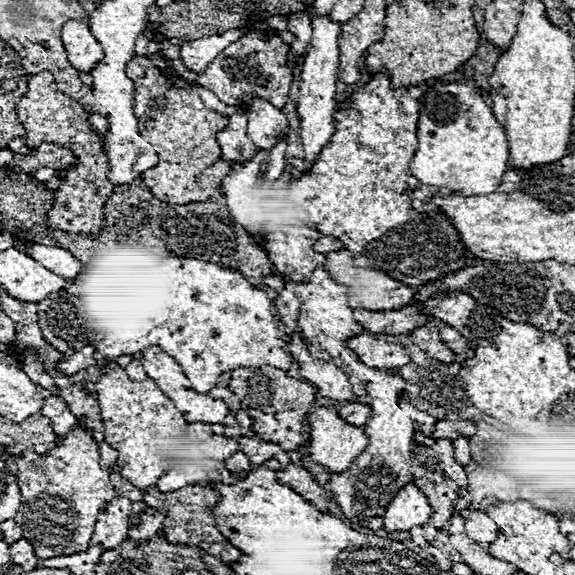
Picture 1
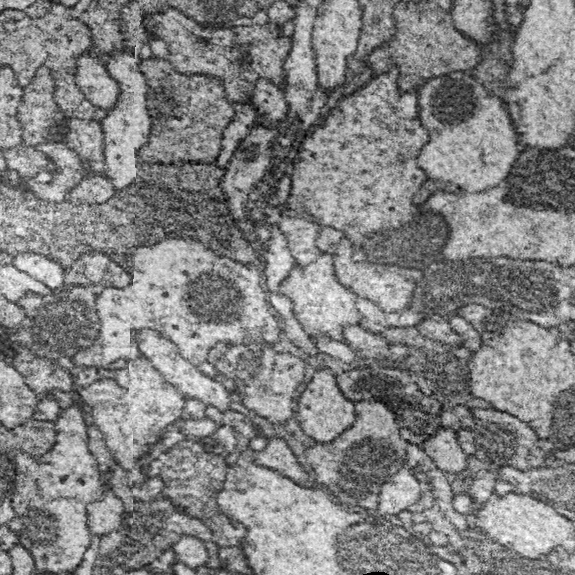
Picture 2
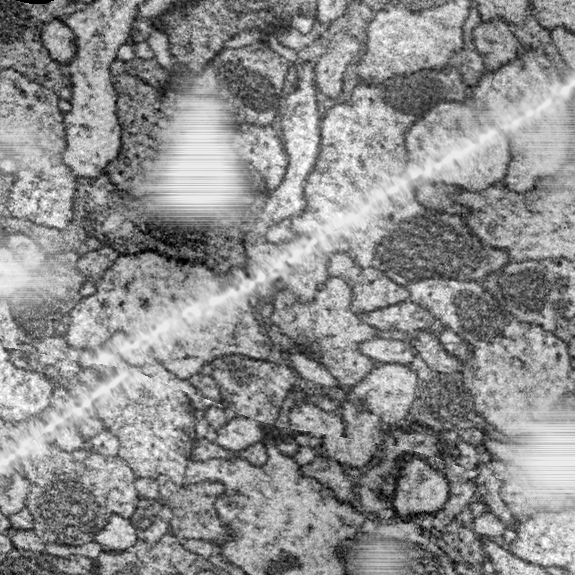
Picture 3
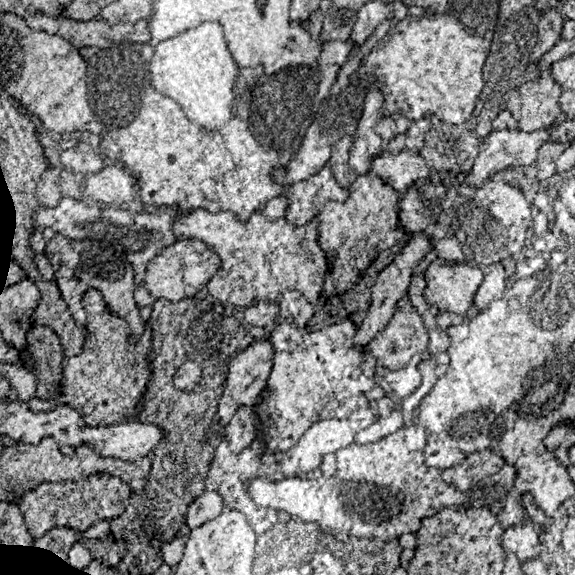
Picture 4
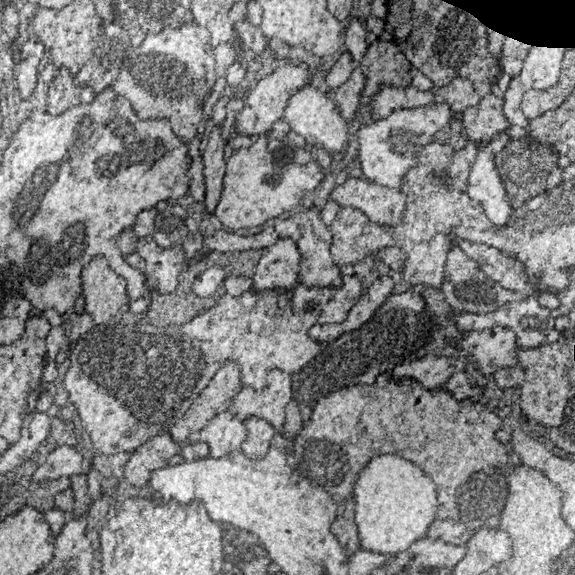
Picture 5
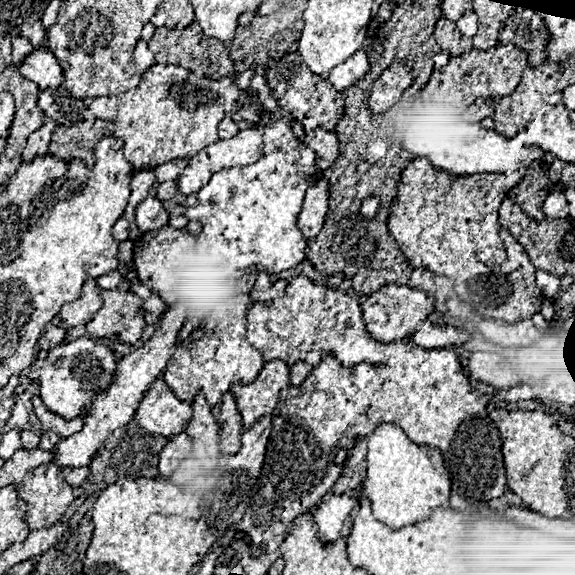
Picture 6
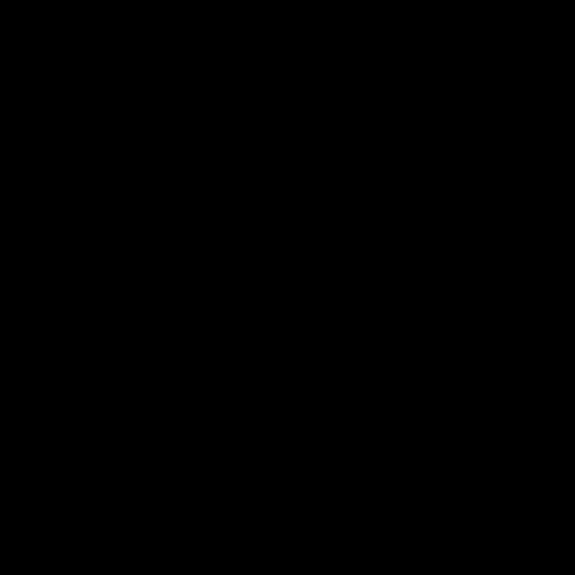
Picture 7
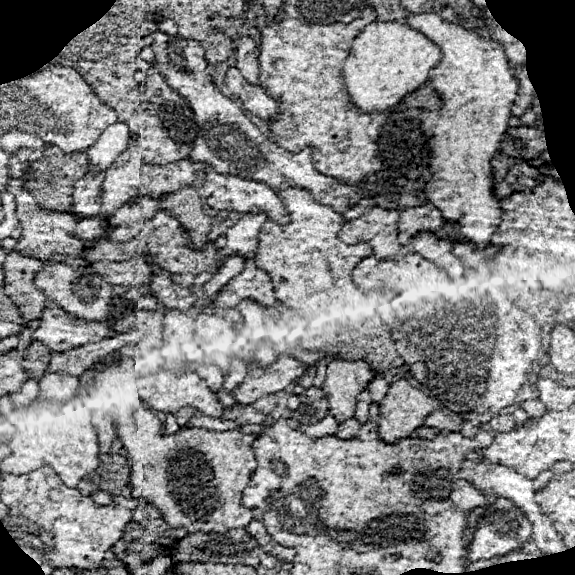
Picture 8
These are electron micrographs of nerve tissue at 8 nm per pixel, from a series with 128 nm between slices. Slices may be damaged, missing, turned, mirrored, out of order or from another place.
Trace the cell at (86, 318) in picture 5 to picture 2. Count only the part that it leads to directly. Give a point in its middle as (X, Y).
(278, 456)

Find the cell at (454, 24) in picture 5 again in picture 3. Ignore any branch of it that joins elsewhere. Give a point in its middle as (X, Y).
(25, 117)

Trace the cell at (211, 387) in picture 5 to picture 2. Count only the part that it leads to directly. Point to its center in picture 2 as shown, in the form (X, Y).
(325, 307)

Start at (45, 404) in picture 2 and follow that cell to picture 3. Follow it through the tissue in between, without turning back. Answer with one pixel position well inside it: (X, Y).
(69, 440)

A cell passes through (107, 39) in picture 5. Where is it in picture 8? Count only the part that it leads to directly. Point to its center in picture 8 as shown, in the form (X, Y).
(233, 546)

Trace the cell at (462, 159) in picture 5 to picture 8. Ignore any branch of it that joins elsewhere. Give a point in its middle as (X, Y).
(89, 228)

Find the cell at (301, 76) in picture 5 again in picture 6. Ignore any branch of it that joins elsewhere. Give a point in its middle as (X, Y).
(244, 147)

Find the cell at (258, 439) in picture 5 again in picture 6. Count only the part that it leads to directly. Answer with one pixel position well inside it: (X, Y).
(230, 424)

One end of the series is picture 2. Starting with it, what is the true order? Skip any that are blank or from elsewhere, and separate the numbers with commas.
2, 1, 3, 6, 4, 8, 5

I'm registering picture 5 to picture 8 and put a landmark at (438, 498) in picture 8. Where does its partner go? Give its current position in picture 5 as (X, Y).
(19, 274)

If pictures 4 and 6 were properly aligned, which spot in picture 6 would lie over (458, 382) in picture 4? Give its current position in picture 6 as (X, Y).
(102, 217)

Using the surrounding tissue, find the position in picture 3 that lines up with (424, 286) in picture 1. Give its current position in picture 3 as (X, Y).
(422, 288)

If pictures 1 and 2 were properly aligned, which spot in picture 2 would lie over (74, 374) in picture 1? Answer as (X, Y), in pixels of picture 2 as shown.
(64, 380)

